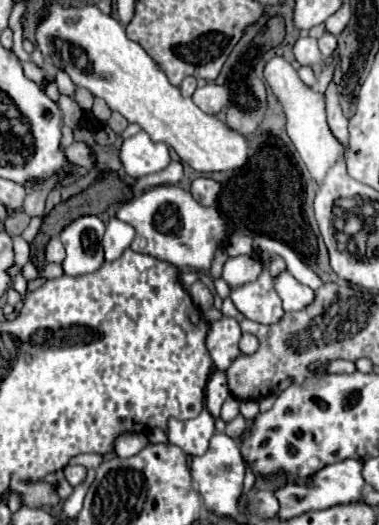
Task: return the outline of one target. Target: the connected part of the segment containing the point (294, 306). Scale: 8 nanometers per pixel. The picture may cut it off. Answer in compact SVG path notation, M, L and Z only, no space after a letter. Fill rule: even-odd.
M288 271L278 275L278 279L274 279L274 289L284 303L284 311L306 309L306 305L314 301L314 289L298 283Z

